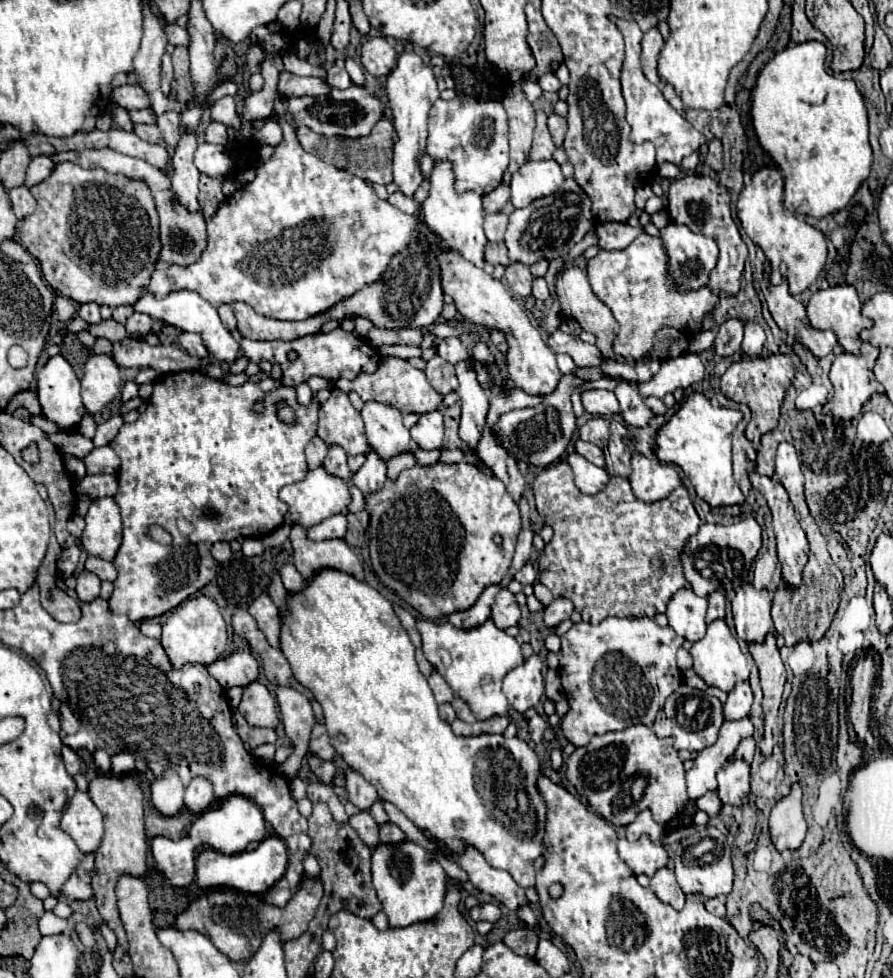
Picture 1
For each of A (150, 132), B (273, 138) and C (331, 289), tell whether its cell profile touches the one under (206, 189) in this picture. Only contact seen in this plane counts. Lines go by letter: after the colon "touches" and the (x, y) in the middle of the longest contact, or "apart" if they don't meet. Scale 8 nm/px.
A: apart
B: apart
C: touches (217, 209)

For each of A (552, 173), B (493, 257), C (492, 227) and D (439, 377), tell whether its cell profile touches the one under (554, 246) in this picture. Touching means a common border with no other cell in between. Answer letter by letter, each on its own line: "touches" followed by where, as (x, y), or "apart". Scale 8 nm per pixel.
A: touches (541, 198)
B: touches (507, 251)
C: touches (505, 229)
D: apart

